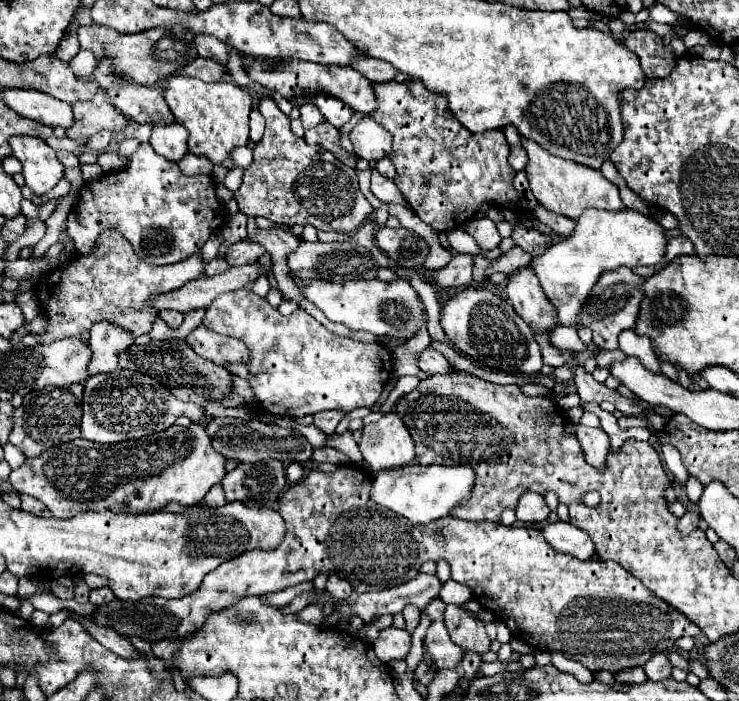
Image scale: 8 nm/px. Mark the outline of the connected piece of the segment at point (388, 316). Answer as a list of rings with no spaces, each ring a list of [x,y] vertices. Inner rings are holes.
[[[291,276],[295,286],[301,290],[305,300],[315,304],[331,322],[345,324],[351,330],[367,330],[375,336],[395,336],[395,338],[411,338],[421,326],[421,302],[411,284],[403,278],[393,282],[381,280],[349,280],[349,282],[323,282],[311,280],[303,282]]]

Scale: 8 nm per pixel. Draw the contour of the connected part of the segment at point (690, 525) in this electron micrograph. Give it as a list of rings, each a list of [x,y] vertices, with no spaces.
[[[695,510],[695,512],[687,512],[687,514],[679,520],[679,532],[691,532],[691,530],[695,530],[701,520],[703,520],[703,518],[699,518],[699,512],[697,512],[697,510]]]

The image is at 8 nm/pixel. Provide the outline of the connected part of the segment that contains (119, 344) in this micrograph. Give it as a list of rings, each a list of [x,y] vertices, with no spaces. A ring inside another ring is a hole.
[[[97,322],[91,328],[89,346],[93,350],[93,358],[89,362],[89,374],[113,372],[119,368],[119,354],[127,350],[135,338],[127,334],[121,326],[109,326],[109,322]]]

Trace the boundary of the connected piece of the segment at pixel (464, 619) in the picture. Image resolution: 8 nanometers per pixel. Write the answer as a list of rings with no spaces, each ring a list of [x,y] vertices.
[[[447,604],[445,626],[449,630],[451,640],[459,644],[463,650],[475,650],[479,654],[489,650],[491,640],[485,632],[483,620],[479,620],[475,612],[469,612],[457,604]]]

